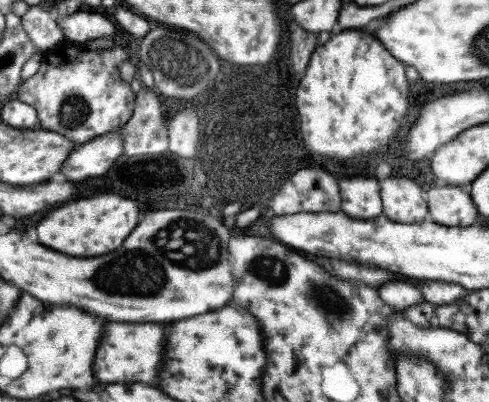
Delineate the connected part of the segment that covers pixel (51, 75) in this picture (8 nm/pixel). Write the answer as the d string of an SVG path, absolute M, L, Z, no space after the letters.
M64 39L58 46L46 52L39 72L22 83L17 96L19 100L31 104L37 109L40 127L59 132L76 144L88 143L101 135L118 131L133 118L137 96L131 90L131 84L125 82L119 74L119 64L125 60L128 61L127 58L129 58L127 50L118 44L114 44L110 50L91 51L81 43L71 44L69 39Z

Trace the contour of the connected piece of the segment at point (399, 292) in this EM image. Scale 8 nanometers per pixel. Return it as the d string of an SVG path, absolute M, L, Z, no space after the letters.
M407 279L387 281L377 288L377 291L383 303L395 312L423 302L419 288L414 283L407 284Z

